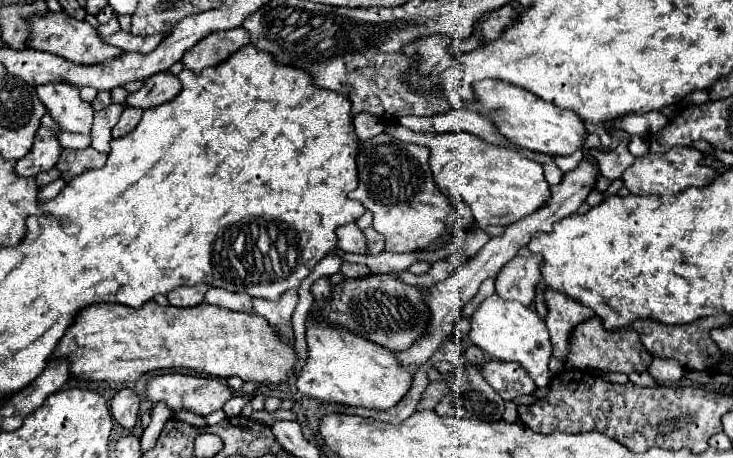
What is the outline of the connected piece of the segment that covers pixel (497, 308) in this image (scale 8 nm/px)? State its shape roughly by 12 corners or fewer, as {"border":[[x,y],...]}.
{"border":[[487,297],[471,341],[549,387],[551,337],[517,301]]}

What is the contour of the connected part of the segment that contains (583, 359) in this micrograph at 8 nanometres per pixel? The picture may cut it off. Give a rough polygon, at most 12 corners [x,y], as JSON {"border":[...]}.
{"border":[[599,317],[575,327],[567,365],[643,373],[653,355]]}

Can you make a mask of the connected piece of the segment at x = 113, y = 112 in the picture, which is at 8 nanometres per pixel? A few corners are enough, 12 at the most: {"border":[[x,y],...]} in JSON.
{"border":[[125,103],[95,113],[91,147],[109,153],[111,129]]}

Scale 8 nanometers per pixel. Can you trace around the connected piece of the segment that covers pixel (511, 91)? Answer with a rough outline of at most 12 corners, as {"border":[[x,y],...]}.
{"border":[[503,83],[475,85],[481,115],[519,147],[573,155],[583,119]]}

